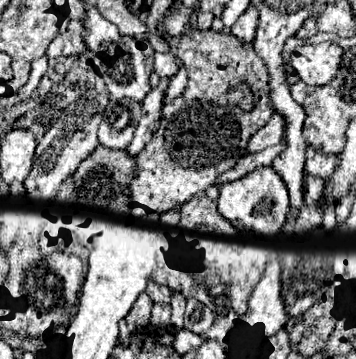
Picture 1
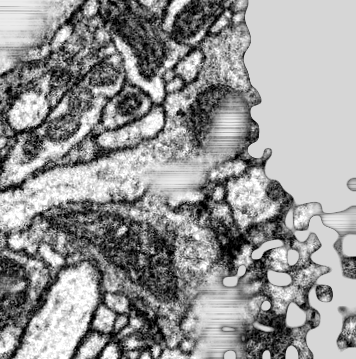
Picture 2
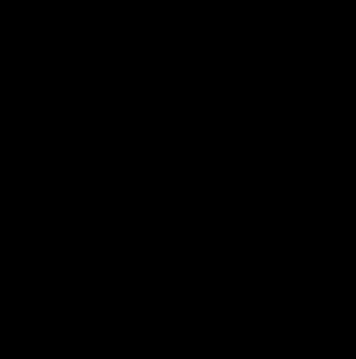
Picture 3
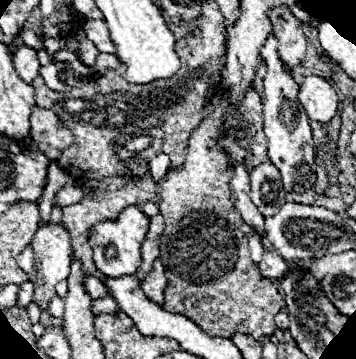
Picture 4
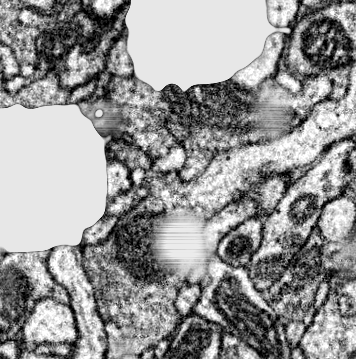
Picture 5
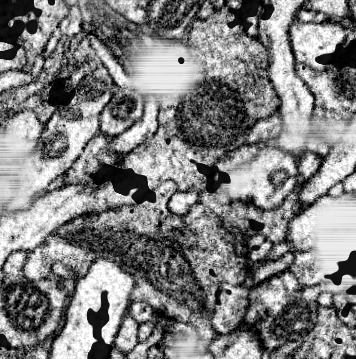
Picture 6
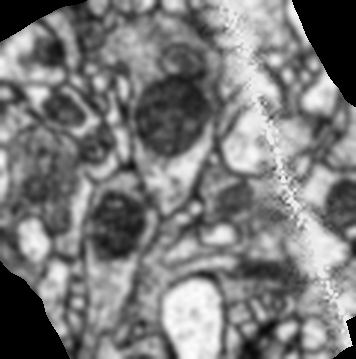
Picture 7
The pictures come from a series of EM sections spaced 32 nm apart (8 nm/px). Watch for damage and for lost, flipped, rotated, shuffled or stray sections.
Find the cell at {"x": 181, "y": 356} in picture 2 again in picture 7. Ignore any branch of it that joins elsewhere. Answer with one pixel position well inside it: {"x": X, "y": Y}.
{"x": 314, "y": 336}

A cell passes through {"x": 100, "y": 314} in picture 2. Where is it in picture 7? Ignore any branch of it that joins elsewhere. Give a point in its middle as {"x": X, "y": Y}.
{"x": 235, "y": 346}

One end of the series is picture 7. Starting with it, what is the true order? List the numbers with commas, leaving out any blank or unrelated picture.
7, 1, 4, 6, 5, 2

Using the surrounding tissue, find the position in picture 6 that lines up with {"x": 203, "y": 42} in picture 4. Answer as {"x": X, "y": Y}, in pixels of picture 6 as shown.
{"x": 61, "y": 256}

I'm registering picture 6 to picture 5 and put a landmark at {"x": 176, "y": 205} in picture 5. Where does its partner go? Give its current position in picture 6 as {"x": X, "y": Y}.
{"x": 181, "y": 154}

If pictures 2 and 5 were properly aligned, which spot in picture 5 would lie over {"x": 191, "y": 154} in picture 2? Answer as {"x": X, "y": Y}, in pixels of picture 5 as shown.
{"x": 170, "y": 207}

